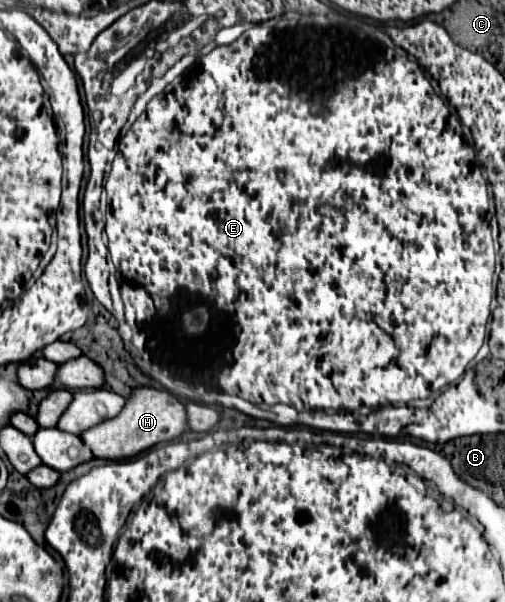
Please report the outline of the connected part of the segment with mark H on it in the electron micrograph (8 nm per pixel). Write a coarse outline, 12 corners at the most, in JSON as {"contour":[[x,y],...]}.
{"contour":[[141,387],[81,439],[127,459],[187,431],[185,403]]}

